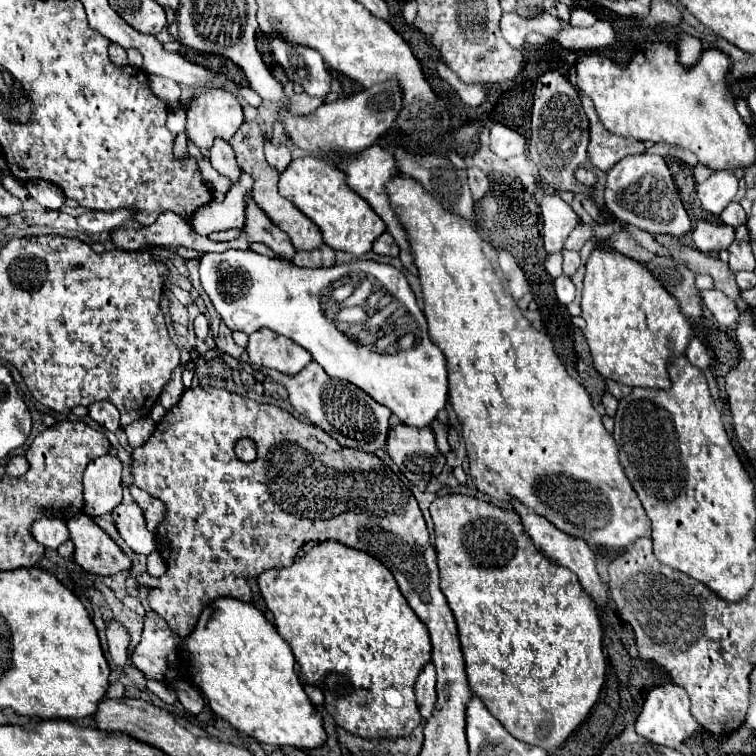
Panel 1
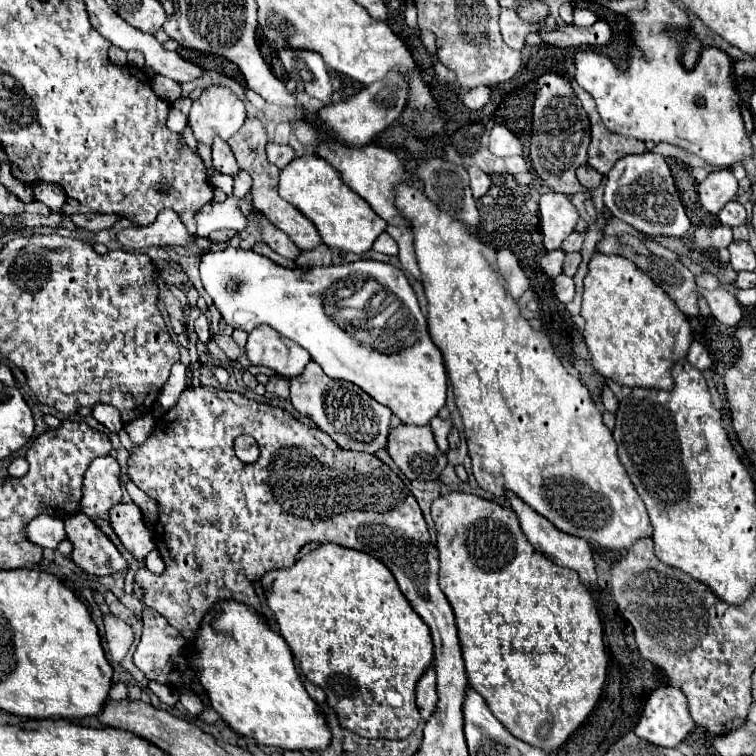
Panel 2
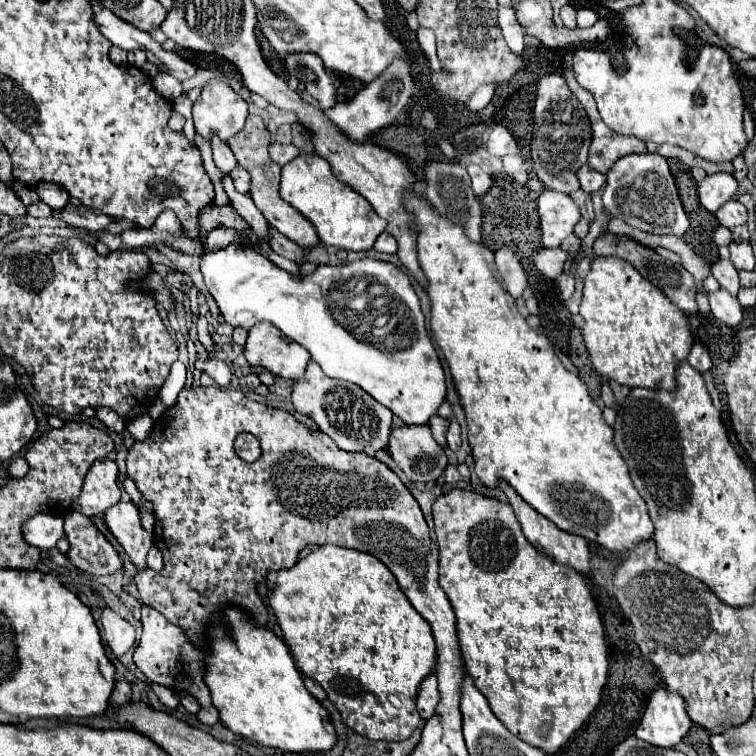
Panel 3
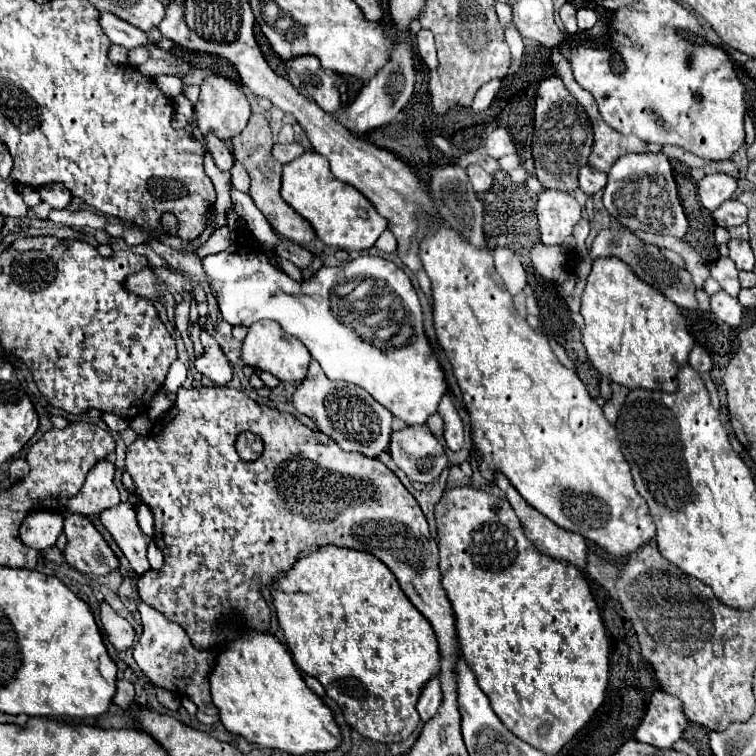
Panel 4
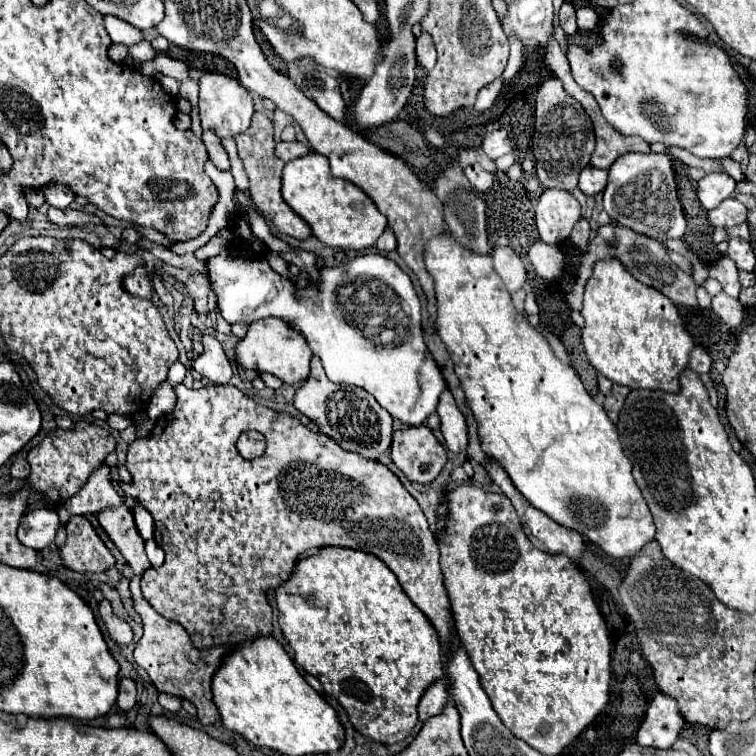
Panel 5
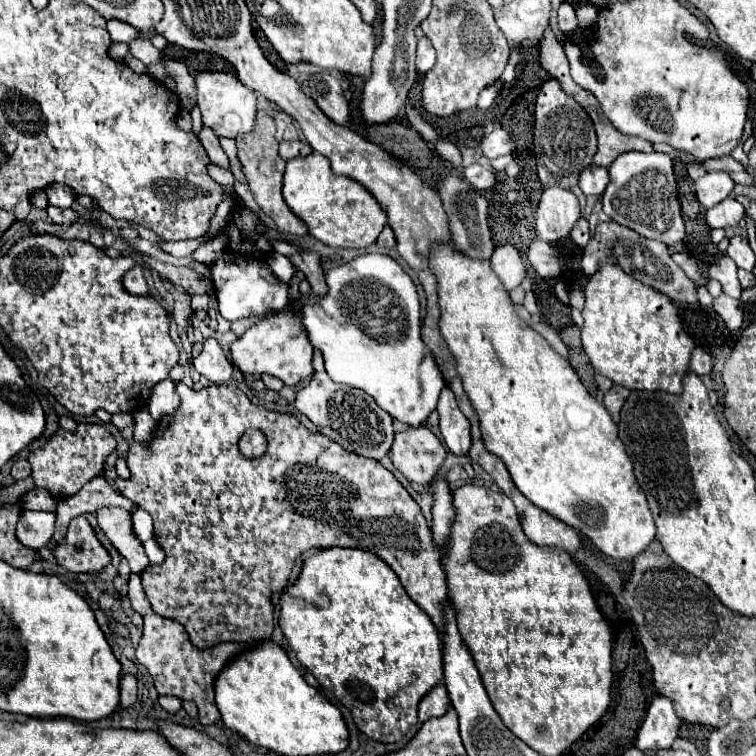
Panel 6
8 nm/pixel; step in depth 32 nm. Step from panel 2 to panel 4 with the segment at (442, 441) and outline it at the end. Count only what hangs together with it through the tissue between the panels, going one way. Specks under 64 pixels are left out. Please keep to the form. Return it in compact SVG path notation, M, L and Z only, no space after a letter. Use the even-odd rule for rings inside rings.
M434 414L434 416L428 418L426 424L428 424L428 428L432 430L432 434L444 444L444 420L442 420L438 414Z

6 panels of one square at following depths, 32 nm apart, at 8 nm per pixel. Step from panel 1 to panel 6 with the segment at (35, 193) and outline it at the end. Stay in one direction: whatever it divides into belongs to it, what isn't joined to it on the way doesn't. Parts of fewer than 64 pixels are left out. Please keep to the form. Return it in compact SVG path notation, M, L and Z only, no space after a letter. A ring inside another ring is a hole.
M58 184L48 186L44 192L46 192L46 196L48 196L48 204L50 204L50 206L70 208L72 202L76 200L76 194L74 194L70 188L66 188L66 186L58 186Z

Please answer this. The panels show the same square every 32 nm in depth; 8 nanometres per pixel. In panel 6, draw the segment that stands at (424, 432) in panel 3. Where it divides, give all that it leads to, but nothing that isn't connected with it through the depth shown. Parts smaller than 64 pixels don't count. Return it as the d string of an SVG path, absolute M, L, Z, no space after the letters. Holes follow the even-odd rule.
M418 426L394 434L390 458L410 482L430 484L446 460L446 448L428 426Z

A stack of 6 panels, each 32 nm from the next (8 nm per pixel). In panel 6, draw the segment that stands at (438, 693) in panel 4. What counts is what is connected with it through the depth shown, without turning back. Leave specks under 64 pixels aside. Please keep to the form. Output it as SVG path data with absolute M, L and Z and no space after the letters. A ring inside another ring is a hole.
M440 682L422 698L422 702L418 706L418 716L422 722L426 722L428 718L434 718L434 716L442 716L448 710L448 704L450 704L450 698L448 698L446 686Z

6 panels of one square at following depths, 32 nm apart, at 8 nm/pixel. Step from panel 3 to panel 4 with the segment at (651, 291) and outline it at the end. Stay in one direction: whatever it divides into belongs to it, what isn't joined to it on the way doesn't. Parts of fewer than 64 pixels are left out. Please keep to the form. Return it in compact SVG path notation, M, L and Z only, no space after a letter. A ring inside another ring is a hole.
M598 258L588 274L580 314L586 324L582 342L592 366L608 380L626 388L674 392L676 372L688 362L694 338L686 328L680 308L654 286L638 280L628 264L618 258Z

